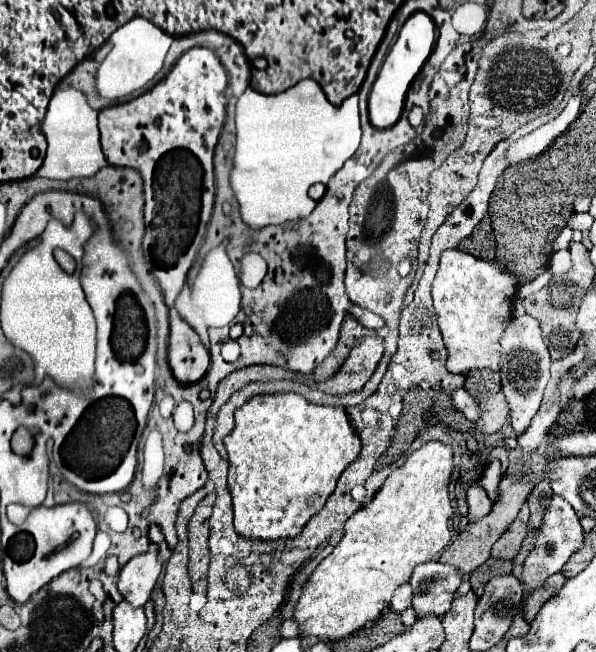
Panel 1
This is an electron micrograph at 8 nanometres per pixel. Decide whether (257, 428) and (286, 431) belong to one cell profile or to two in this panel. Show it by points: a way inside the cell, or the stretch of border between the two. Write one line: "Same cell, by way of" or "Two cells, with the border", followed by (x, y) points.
Same cell, by way of (272, 427)

